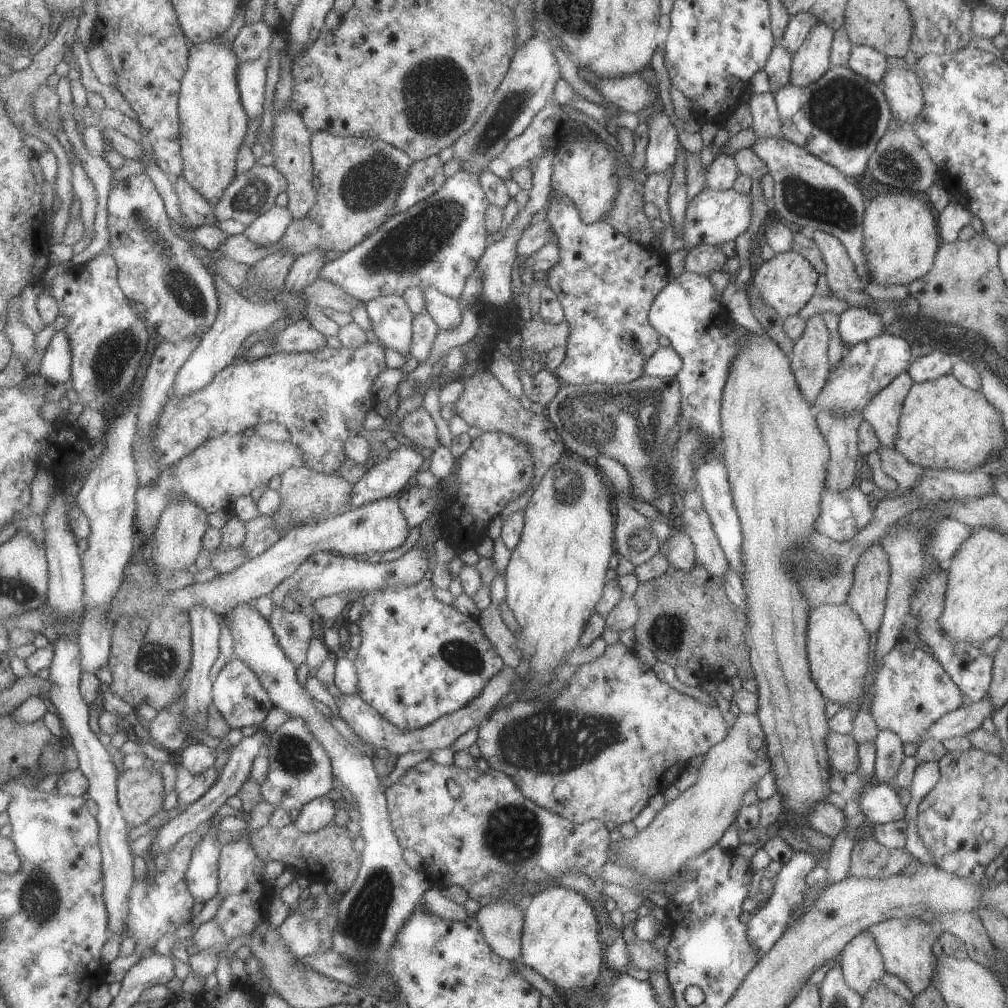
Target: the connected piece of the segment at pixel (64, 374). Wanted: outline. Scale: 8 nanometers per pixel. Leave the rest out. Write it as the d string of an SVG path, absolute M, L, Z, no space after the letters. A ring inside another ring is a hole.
M66 328L60 330L50 343L42 364L42 374L50 382L68 384L73 380L74 352L72 342Z

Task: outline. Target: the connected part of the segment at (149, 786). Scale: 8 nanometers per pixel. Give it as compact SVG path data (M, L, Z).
M156 768L126 769L120 776L120 806L131 829L162 813L167 795L164 774Z

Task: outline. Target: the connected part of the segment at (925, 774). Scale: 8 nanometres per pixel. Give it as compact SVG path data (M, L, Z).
M938 761L918 764L914 771L914 778L910 785L911 801L907 806L907 818L916 818L918 804L924 795L940 780L940 766Z

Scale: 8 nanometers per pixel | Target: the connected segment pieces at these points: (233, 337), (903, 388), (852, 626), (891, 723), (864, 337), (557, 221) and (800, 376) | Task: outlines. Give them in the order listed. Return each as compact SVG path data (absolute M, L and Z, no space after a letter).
M214 274L214 276L221 300L221 312L216 324L208 331L208 334L204 335L200 348L194 352L194 356L188 360L178 374L172 395L180 396L180 398L186 398L198 390L204 390L208 384L212 384L218 374L238 359L246 338L250 338L256 332L263 335L278 320L290 318L290 312L284 310L281 298L276 302L264 302L264 304L252 302L238 288L234 288L224 276L220 274Z
M903 371L862 410L863 420L872 425L880 445L884 448L896 448L902 403L913 383L912 377L907 371Z
M848 603L820 605L810 609L808 616L807 652L812 680L827 702L847 707L856 702L863 692L868 673L868 652L872 648L870 634L860 616Z
M908 639L898 642L882 658L884 664L873 674L870 714L879 730L892 730L904 743L919 744L934 722L940 720L944 714L962 708L969 701L939 660L912 643L914 640Z
M848 307L839 317L840 338L846 346L851 347L880 335L890 319L865 308L854 307Z
M568 196L550 198L549 219L559 238L561 260L548 274L547 280L565 306L567 321L572 326L572 336L568 346L568 358L560 366L557 374L564 384L589 385L598 383L612 385L628 384L644 376L646 360L660 348L661 335L650 324L649 310L654 298L671 281L668 274L668 256L663 249L652 245L638 244L618 232L613 225L597 221L587 225L580 208Z
M822 314L808 317L802 336L792 346L791 368L802 396L814 406L833 366L828 361L830 335Z

